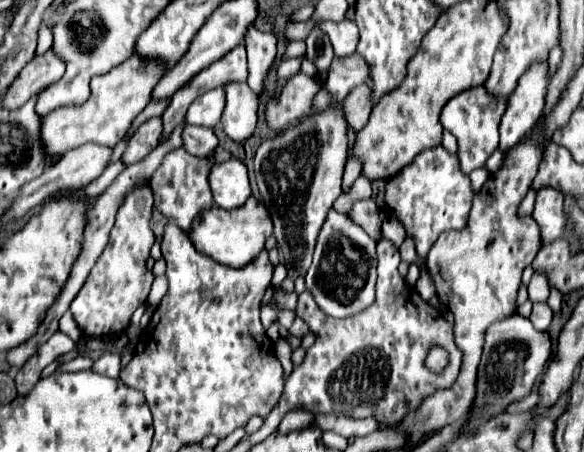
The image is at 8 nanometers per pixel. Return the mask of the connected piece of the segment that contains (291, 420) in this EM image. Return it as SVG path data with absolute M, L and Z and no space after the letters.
M291 412L281 420L281 424L275 432L287 434L287 432L293 432L293 430L301 430L301 428L307 428L311 424L311 420L313 420L313 414L309 414L309 412Z

